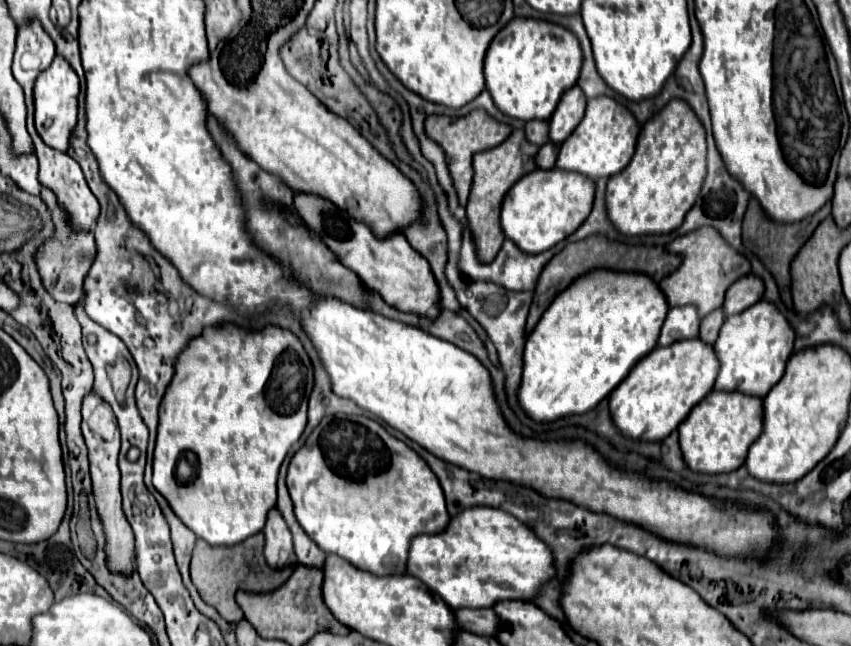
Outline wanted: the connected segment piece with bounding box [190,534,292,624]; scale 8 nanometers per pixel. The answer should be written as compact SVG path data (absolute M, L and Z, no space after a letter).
M256 534L234 548L214 548L214 546L208 546L204 540L198 540L192 554L192 566L190 566L190 578L198 588L198 594L202 596L202 600L208 606L214 606L218 614L230 624L238 624L244 620L242 610L234 600L238 590L254 592L254 594L274 592L290 578L290 574L292 574L290 570L274 570L266 564L264 534Z

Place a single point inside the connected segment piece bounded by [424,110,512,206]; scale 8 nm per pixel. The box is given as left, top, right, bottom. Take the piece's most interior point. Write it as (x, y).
(460, 138)

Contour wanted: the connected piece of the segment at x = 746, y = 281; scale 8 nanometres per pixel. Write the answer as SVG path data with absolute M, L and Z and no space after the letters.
M750 274L750 276L744 276L742 280L736 280L726 292L726 298L722 304L724 316L728 318L728 316L744 312L752 304L760 302L762 294L764 294L764 284L760 278Z

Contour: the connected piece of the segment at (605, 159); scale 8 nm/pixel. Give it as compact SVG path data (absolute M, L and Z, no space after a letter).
M612 98L588 100L582 122L560 146L556 168L568 170L568 172L578 172L590 180L610 178L610 176L622 172L628 166L628 162L632 160L638 132L640 132L640 126L636 124L634 116L624 106L614 102Z

